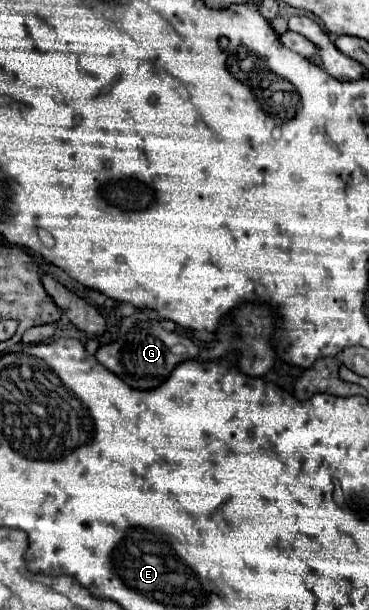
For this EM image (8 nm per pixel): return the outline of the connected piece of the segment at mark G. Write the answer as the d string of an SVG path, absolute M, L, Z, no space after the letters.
M136 309L132 315L124 317L120 323L118 339L102 345L96 353L96 359L116 373L120 379L124 379L134 389L154 389L160 383L166 381L166 377L172 373L172 369L186 359L198 357L196 343L186 337L184 333L168 331L162 327L160 319L152 319L146 309Z

